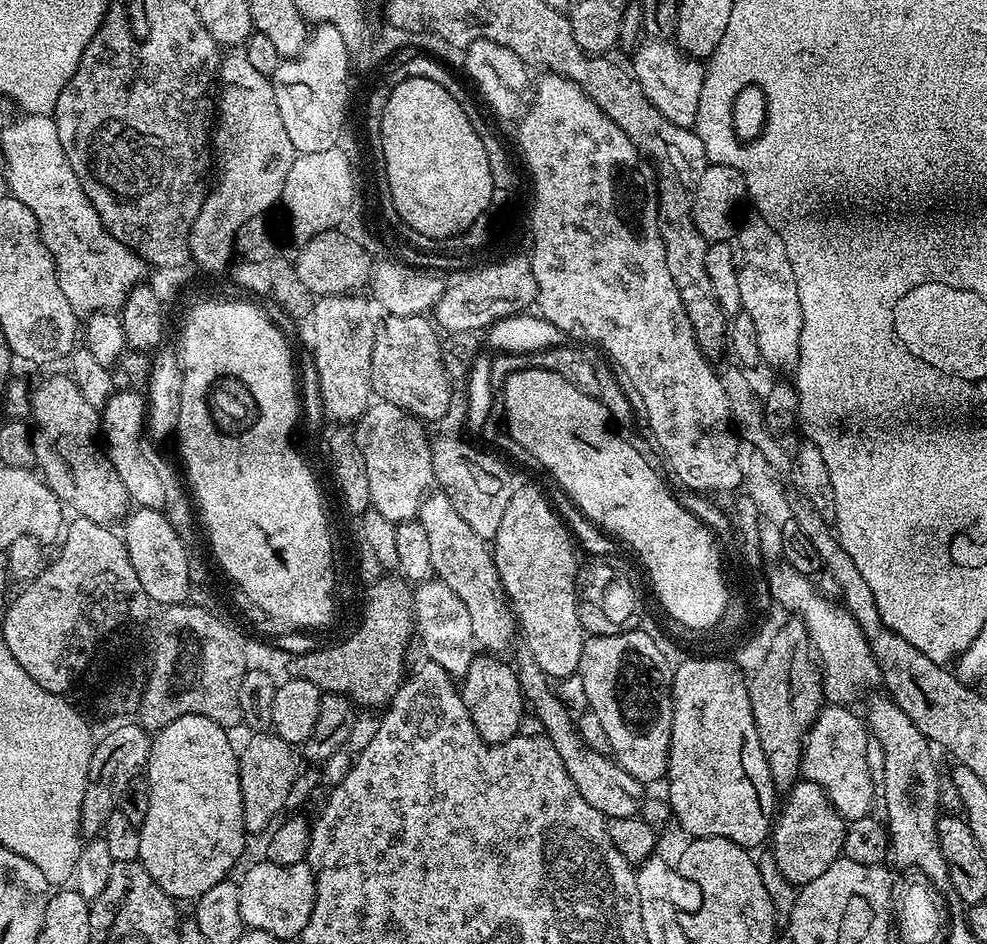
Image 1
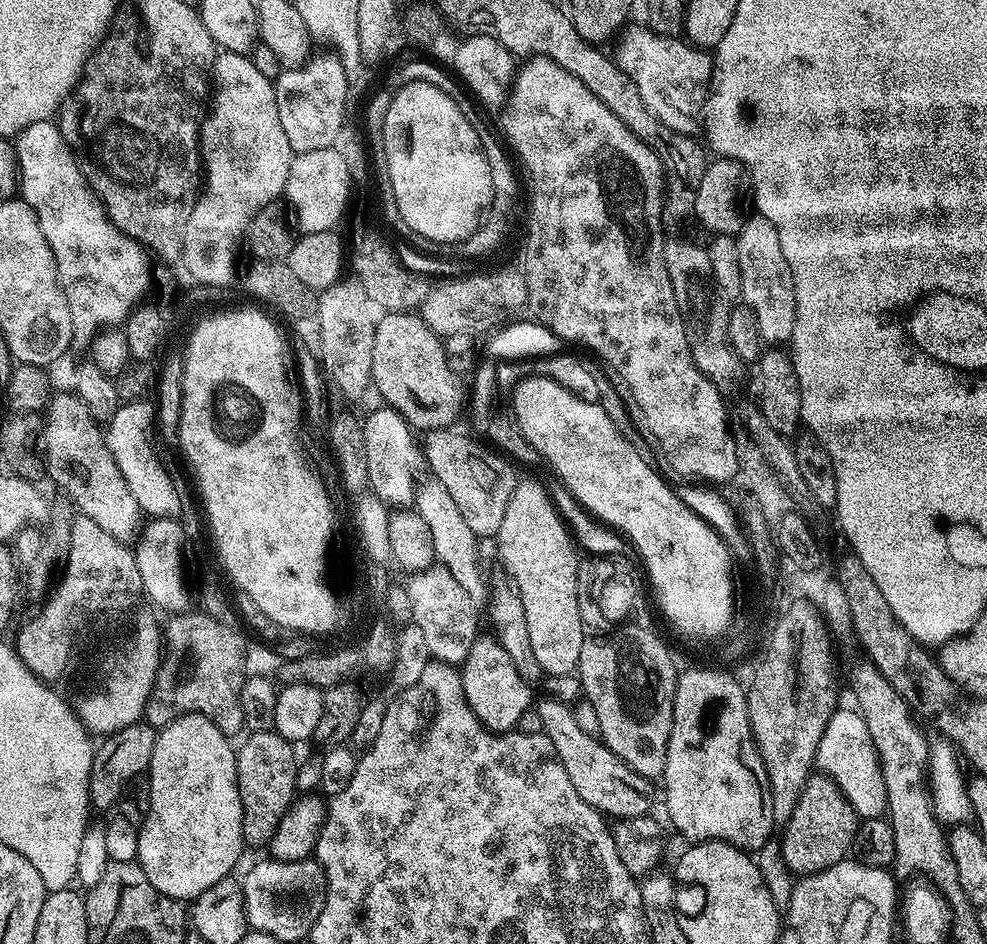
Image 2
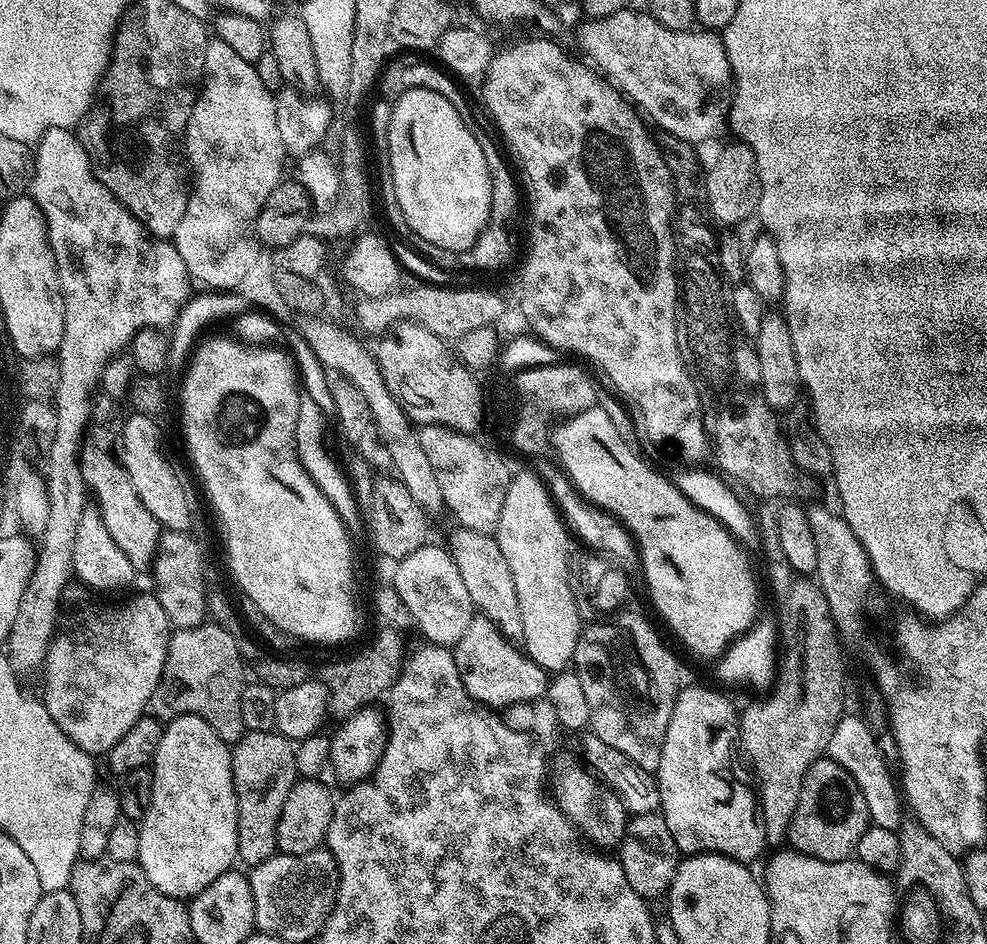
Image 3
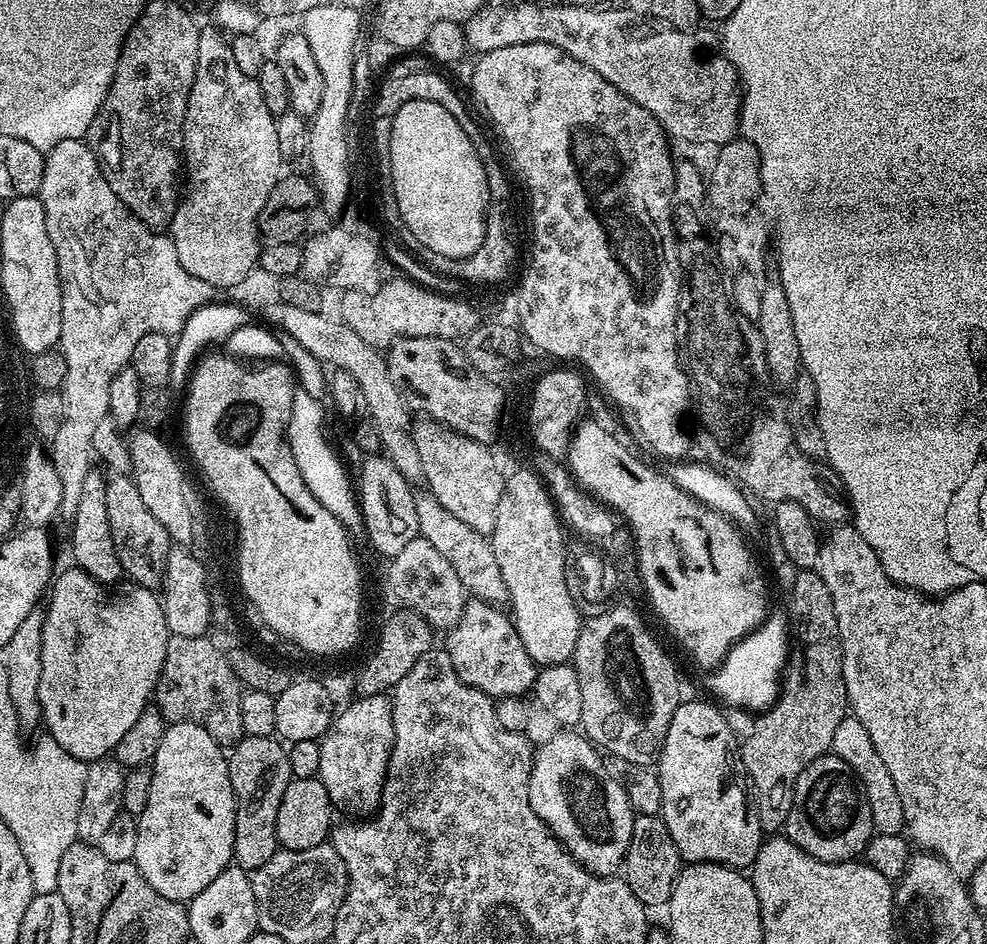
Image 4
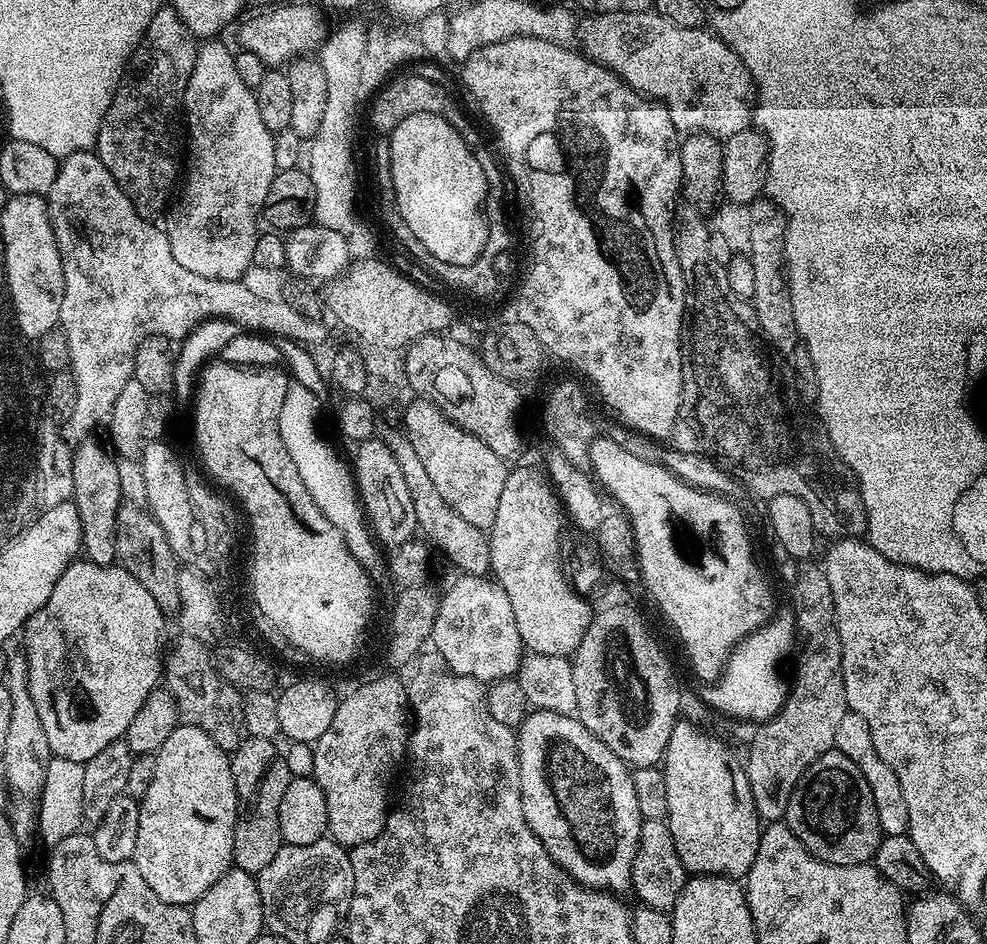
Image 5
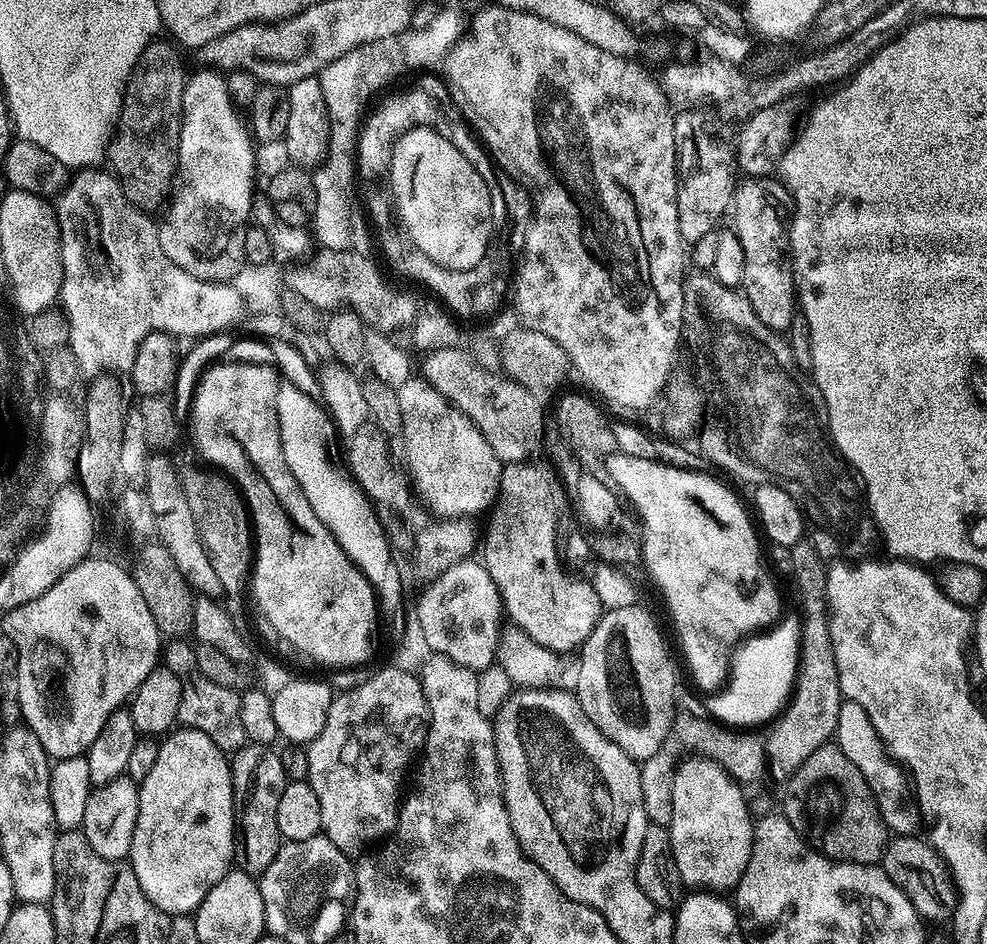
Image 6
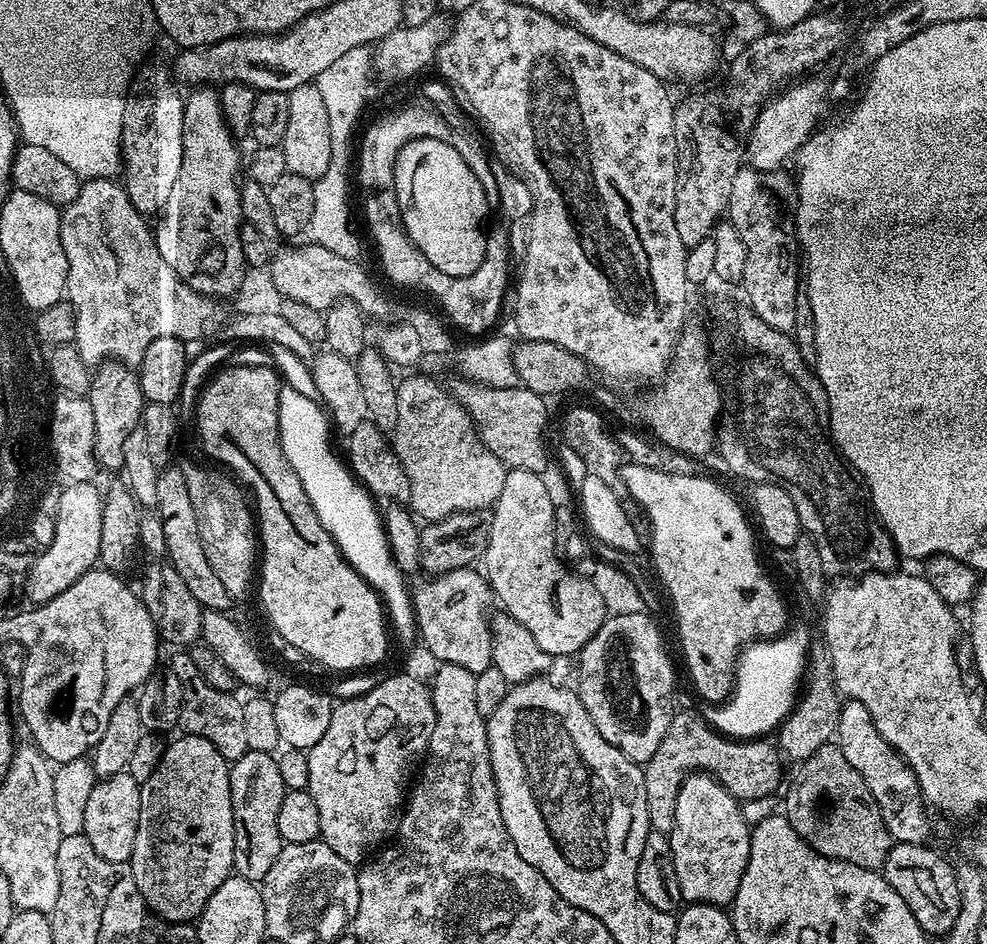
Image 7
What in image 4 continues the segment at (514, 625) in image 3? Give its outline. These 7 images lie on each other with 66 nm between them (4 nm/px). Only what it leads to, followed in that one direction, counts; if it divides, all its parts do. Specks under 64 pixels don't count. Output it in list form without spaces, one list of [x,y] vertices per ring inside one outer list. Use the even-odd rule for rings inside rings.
[[[427,490],[415,493],[415,504],[419,535],[426,538],[443,557],[447,558],[447,561],[454,567],[454,572],[458,574],[465,591],[475,599],[497,606],[505,605],[508,601],[508,591],[502,577],[502,570],[499,569],[498,558],[495,557],[491,539],[455,517]]]

